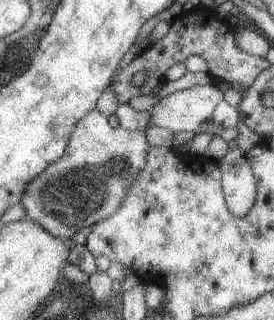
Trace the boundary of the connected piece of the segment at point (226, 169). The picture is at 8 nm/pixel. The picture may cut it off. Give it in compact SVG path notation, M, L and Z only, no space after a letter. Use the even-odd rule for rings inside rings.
M232 148L218 161L221 184L227 208L232 215L248 215L257 196L257 185L249 154L240 148Z

